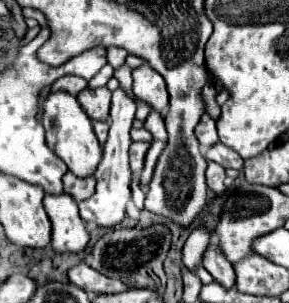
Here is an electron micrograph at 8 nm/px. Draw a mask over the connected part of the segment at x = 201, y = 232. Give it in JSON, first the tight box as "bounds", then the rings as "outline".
{"bounds":[183,225,209,273],"outline":[[[197,225],[191,231],[191,235],[187,237],[187,241],[185,241],[185,247],[183,247],[183,267],[195,273],[195,269],[203,261],[203,253],[205,253],[207,245],[209,245],[209,231],[203,225]]]}

